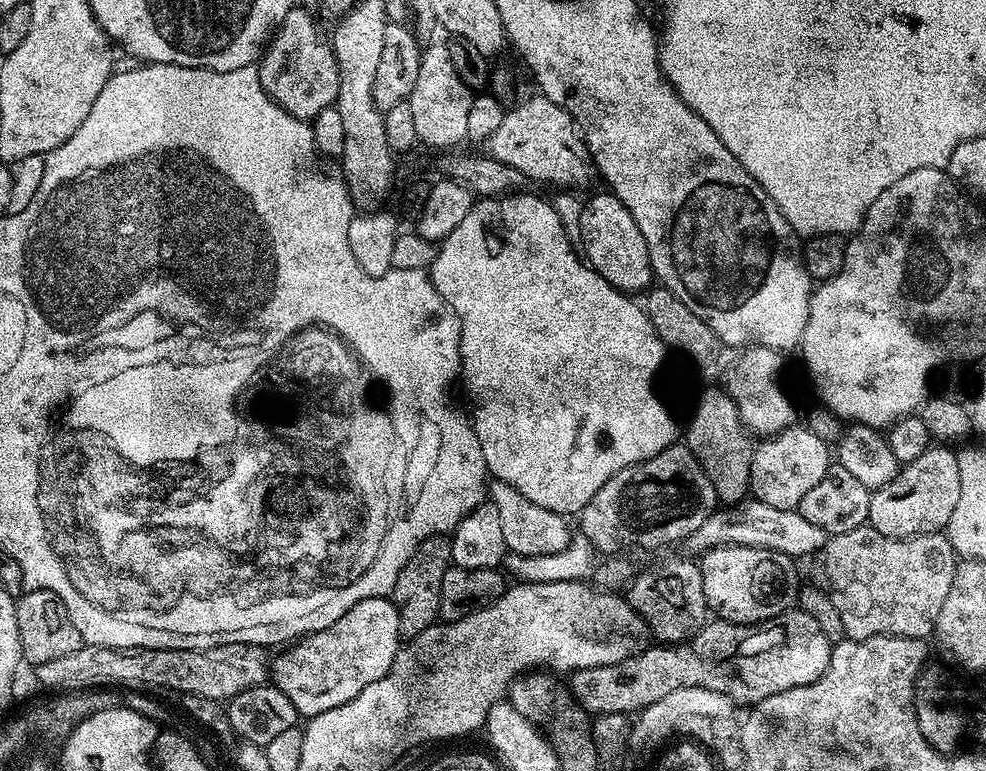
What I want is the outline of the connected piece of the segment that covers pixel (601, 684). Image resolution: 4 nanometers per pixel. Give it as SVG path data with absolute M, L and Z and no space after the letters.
M789 610L757 624L731 624L728 620L716 618L681 644L652 646L656 648L648 646L617 664L573 672L570 676L570 691L581 708L596 718L604 718L615 712L639 713L658 702L658 698L666 698L670 690L682 690L682 686L702 686L706 690L718 690L731 698L733 705L751 706L762 698L770 698L770 694L782 694L782 690L818 682L818 678L826 674L826 666L830 666L832 645L833 641L822 634L818 622L814 622L810 614L799 610Z

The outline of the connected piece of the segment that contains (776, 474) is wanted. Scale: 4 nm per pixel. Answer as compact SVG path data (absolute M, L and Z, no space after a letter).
M806 426L784 428L775 436L761 439L759 443L753 447L750 462L751 495L766 502L766 506L778 506L778 510L799 509L805 494L818 486L829 470L830 445L822 442L822 438L818 438L818 434Z

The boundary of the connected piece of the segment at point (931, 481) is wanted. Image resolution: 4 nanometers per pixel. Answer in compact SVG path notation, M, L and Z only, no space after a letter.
M929 446L922 458L903 465L898 475L886 486L872 492L868 511L868 524L890 538L905 540L911 536L921 536L927 532L947 529L950 514L962 492L962 480L958 478L958 458L948 446Z

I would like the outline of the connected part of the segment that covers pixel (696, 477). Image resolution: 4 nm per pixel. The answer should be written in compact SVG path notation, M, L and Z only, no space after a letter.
M677 442L670 445L666 450L662 450L658 454L654 454L654 458L638 462L634 466L626 466L626 470L622 470L618 474L614 474L614 478L610 478L610 482L606 482L602 486L602 490L598 490L598 494L594 494L594 498L590 498L590 502L578 513L580 520L579 535L586 537L592 543L593 549L597 553L612 552L608 554L620 554L623 548L660 548L663 544L676 544L687 541L689 536L694 534L694 530L698 530L698 526L702 526L702 522L706 522L706 518L717 511L718 501L716 491L710 482L710 478L706 478L706 474L700 468L698 458L694 458L694 454L687 446L687 443Z

